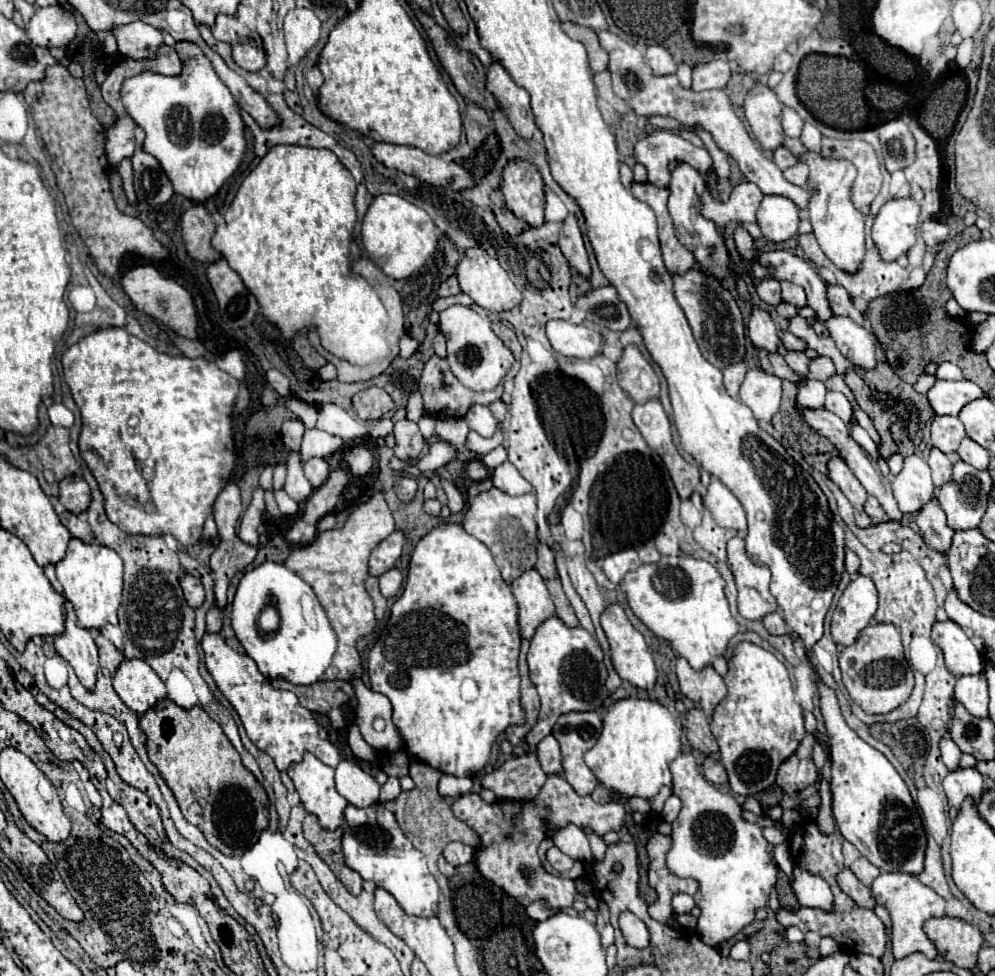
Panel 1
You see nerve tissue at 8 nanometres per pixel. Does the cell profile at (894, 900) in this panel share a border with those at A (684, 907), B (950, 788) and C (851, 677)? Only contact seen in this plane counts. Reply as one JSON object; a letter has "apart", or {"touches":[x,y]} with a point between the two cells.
{"A":"apart","B":"apart","C":"apart"}

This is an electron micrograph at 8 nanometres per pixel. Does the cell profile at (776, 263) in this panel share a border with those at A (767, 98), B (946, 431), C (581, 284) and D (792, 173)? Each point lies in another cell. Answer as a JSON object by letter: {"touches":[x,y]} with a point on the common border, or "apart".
{"A":"apart","B":"apart","C":"apart","D":"apart"}

